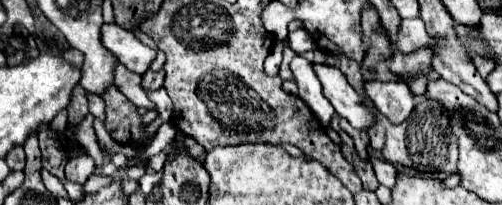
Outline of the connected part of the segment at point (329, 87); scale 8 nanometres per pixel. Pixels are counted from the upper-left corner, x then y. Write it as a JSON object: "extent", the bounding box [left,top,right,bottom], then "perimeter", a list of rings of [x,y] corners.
{"extent":[313,63,373,129],"perimeter":[[[313,63],[313,67],[315,75],[321,81],[323,93],[335,107],[337,115],[345,117],[357,129],[367,129],[373,123],[373,115],[365,109],[363,101],[357,97],[345,75],[337,67],[329,67],[325,63]]]}

